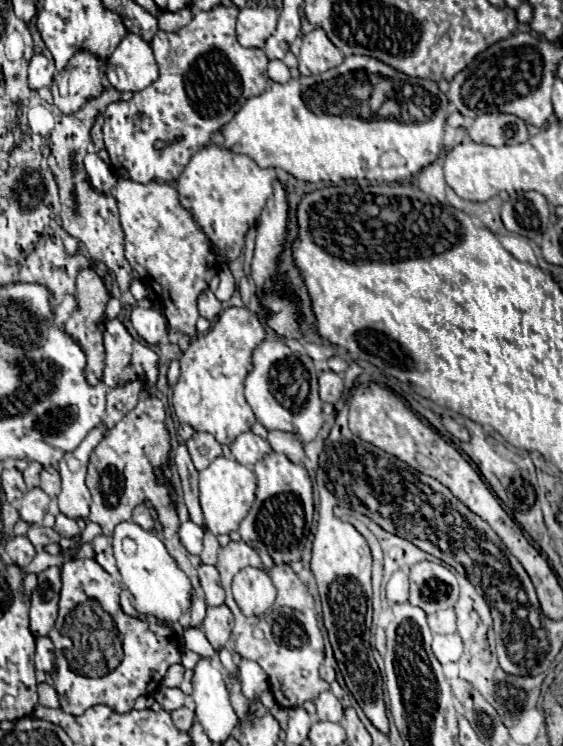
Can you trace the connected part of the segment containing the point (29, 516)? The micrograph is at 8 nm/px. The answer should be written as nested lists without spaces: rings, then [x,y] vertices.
[[[32,488],[24,494],[24,500],[22,500],[22,508],[20,508],[20,518],[24,522],[30,522],[30,524],[40,524],[46,510],[48,510],[48,494],[40,488]]]

